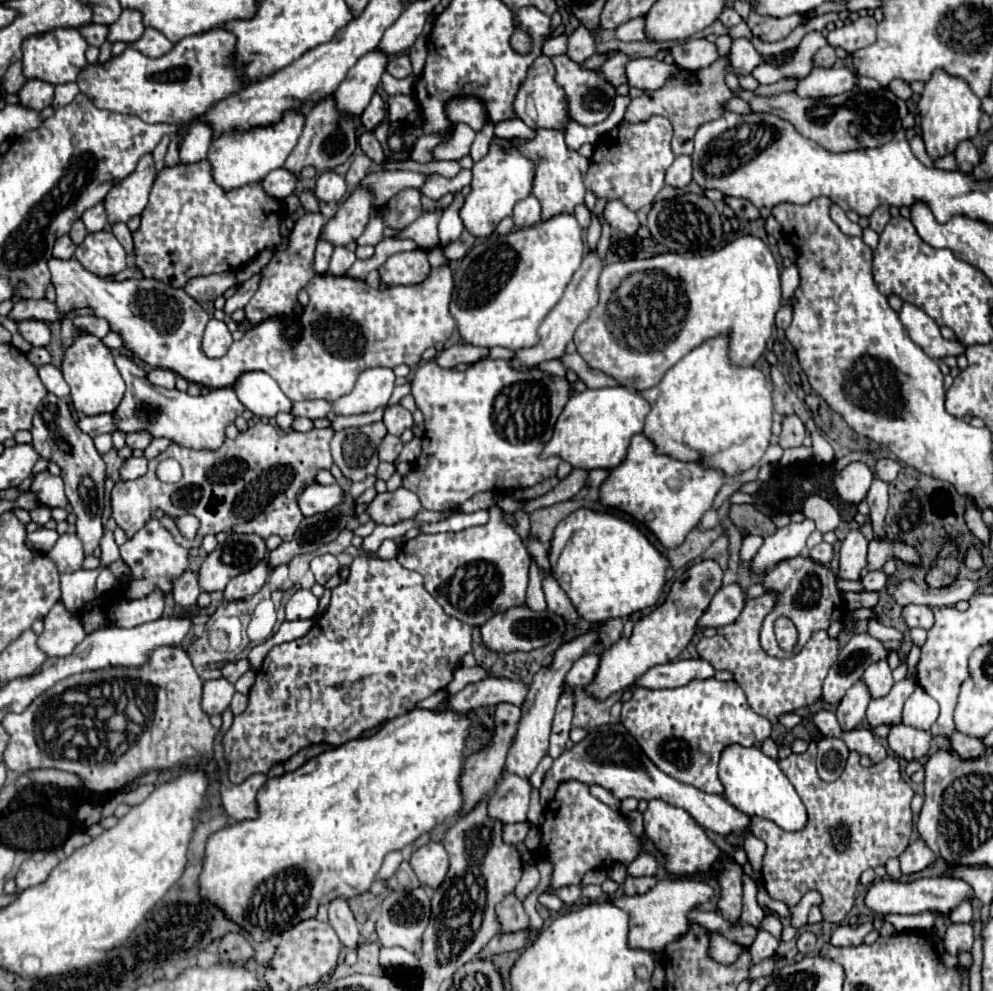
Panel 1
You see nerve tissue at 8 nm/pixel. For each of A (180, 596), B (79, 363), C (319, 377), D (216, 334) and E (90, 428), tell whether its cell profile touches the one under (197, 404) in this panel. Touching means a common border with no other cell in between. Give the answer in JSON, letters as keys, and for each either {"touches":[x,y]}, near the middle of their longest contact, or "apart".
{"A":"apart","B":{"touches":[123,382]},"C":{"touches":[221,387]},"D":"apart","E":{"touches":[115,421]}}

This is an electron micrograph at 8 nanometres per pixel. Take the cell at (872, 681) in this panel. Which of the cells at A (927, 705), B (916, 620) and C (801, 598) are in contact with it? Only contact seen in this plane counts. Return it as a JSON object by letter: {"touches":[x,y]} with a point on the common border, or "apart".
{"A":"apart","B":"apart","C":"apart"}

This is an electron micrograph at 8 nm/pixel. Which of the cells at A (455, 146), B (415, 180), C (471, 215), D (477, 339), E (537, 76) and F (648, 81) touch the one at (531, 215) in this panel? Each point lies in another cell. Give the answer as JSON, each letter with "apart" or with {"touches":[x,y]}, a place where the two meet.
{"A":"apart","B":"apart","C":{"touches":[517,202]},"D":{"touches":[528,226]},"E":"apart","F":"apart"}

